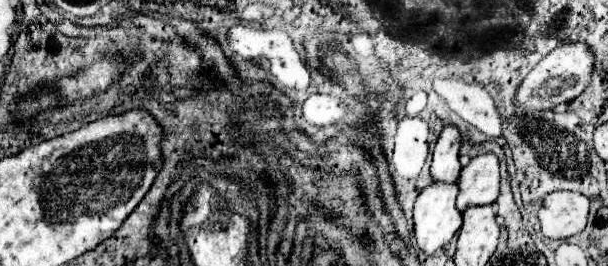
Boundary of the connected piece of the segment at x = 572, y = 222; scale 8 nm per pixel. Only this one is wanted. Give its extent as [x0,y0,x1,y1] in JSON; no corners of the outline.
[541,192,589,240]

